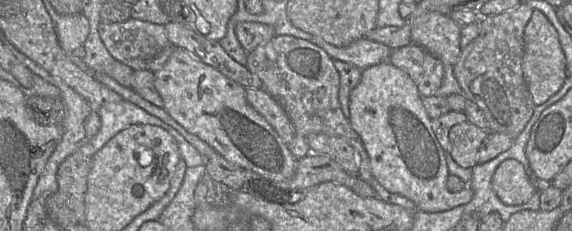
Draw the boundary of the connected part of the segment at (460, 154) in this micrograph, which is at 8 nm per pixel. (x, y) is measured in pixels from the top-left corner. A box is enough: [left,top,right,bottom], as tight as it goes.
[449,121,488,169]

